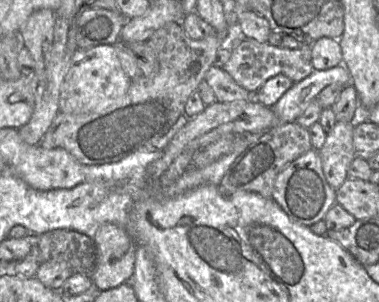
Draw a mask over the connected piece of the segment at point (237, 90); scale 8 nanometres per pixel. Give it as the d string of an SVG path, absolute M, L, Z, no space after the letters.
M212 65L204 80L213 89L216 101L219 102L252 100L255 94L238 85L223 68L218 66Z

